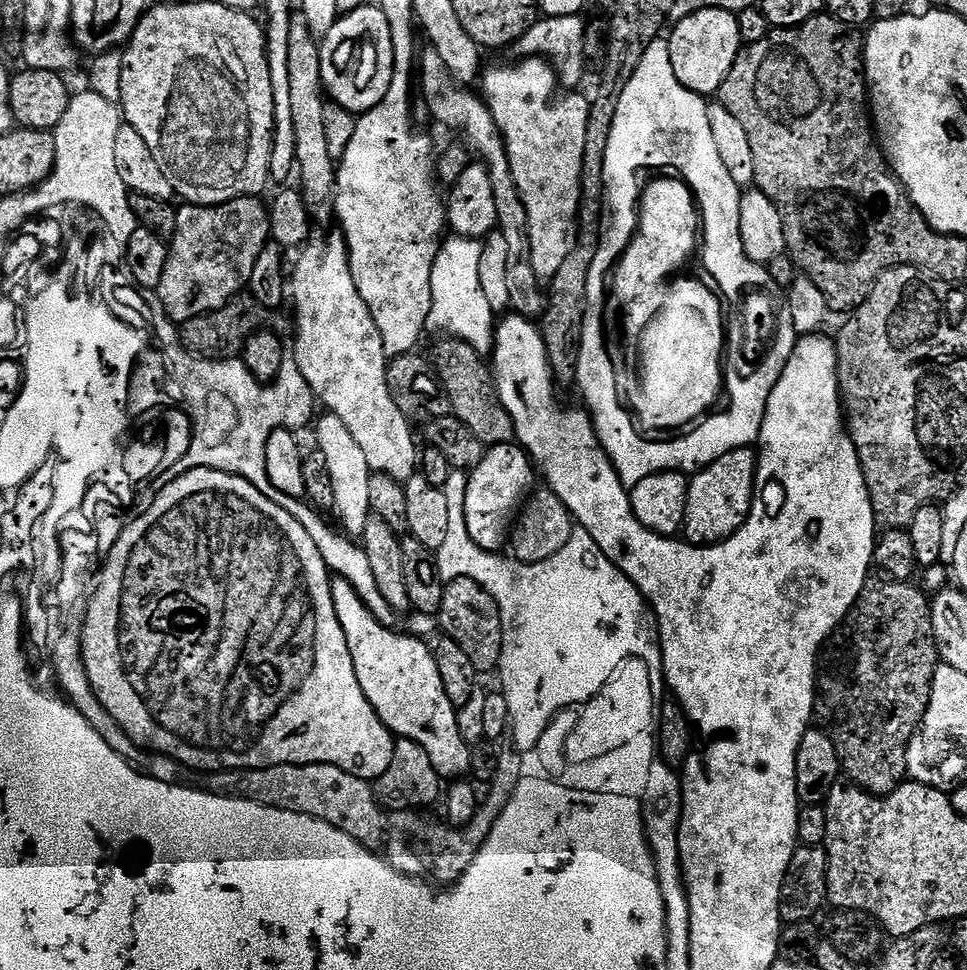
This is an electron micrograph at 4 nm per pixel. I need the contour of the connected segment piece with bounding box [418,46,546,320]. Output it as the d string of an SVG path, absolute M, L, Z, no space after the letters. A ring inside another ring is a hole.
M430 46L425 47L425 52L421 51L418 56L418 86L424 90L424 100L428 103L428 110L433 118L437 120L444 128L449 128L452 132L457 132L459 139L466 145L469 153L473 157L481 158L490 174L490 186L494 193L494 204L497 207L496 215L498 231L501 232L506 240L507 260L506 260L506 279L509 288L510 304L509 307L513 313L524 316L528 319L537 319L545 308L545 297L540 281L533 272L532 264L525 259L527 255L527 226L526 208L522 204L521 195L518 194L517 184L514 182L513 171L510 170L508 161L508 151L504 148L504 141L500 132L496 128L494 118L490 114L488 105L484 103L479 95L476 96L467 87L456 83L456 79L450 74L450 70L446 70L446 62L442 62L442 57L434 51Z

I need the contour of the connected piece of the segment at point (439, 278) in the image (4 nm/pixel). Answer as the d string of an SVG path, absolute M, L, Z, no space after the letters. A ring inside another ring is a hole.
M452 236L445 239L436 254L431 270L431 308L428 328L474 346L482 355L489 355L495 343L496 313L482 291L478 277L478 261L483 245L476 240Z

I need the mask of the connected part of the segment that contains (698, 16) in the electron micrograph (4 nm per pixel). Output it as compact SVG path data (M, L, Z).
M707 8L698 10L686 18L675 21L672 36L667 37L670 50L670 71L678 74L678 82L692 92L708 98L719 93L726 74L734 66L737 56L742 51L739 38L737 13Z

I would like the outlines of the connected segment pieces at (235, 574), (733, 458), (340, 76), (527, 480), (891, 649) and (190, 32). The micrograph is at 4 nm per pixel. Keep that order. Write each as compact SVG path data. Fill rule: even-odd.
M213 468L190 470L186 474L174 478L174 482L170 482L170 486L161 490L154 503L133 519L132 523L128 525L128 529L120 535L118 542L112 547L112 553L108 555L108 559L104 561L98 573L92 599L86 604L88 613L84 616L84 632L79 633L80 645L84 651L84 666L90 680L90 686L94 688L94 694L98 694L98 702L102 702L106 714L110 714L110 718L114 718L114 722L118 722L118 726L122 726L122 730L126 730L128 737L139 748L168 756L188 768L196 769L197 772L227 772L230 768L269 768L283 764L329 764L346 770L346 774L354 774L358 778L374 782L382 774L386 774L386 770L394 758L396 740L392 731L380 721L378 714L370 706L366 694L362 694L362 686L358 686L358 674L354 674L354 658L350 658L350 646L346 646L346 634L342 634L342 626L338 622L338 614L334 610L332 582L333 577L324 564L322 555L319 554L317 547L314 546L313 539L306 534L301 523L292 518L286 510L272 502L270 498L266 498L266 494L262 494L261 490L256 489L253 484L246 482L242 477L232 475L231 472L219 472Z
M755 447L730 450L730 454L722 454L722 458L708 464L689 479L682 529L683 539L687 543L697 546L722 544L744 525L752 509L752 497L756 494L757 463Z
M365 6L345 12L336 25L322 38L322 82L325 93L346 110L363 114L378 106L390 90L390 78L394 66L394 42L390 38L390 26L386 14L378 6Z
M515 443L493 444L478 462L478 466L468 472L466 486L466 530L470 538L482 550L500 552L509 543L512 525L533 491L532 476L534 465L528 459L528 453Z
M870 578L864 583L864 589L862 590L862 594L856 600L855 606L853 606L850 611L848 611L848 615L844 617L844 622L840 625L839 629L833 632L832 635L828 637L822 649L822 655L819 657L818 671L816 673L816 707L814 709L814 720L815 723L819 725L819 727L822 729L822 731L824 731L824 733L826 733L827 736L830 737L830 739L834 742L834 746L838 750L838 758L840 759L840 766L843 775L847 777L847 779L851 781L851 783L855 784L857 788L863 788L864 791L872 793L873 797L883 798L885 796L889 796L890 793L892 793L892 791L894 791L899 784L905 783L906 777L908 776L908 767L906 766L906 750L908 749L908 743L910 743L910 741L912 740L913 734L916 732L917 728L920 727L921 722L924 721L924 715L926 714L926 710L928 709L928 703L930 702L930 698L932 697L932 679L934 678L934 674L936 673L938 655L936 640L932 634L932 617L930 615L929 597L924 597L923 594L915 588L915 583L905 582L902 580L894 580L891 578L879 579L880 580L876 580L876 578Z
M219 2L212 4L164 4L161 8L153 7L145 11L140 23L132 31L132 38L123 49L122 58L122 105L123 119L150 146L150 154L154 154L154 162L162 166L162 174L170 178L170 186L177 197L181 196L188 204L225 204L237 200L239 196L261 195L267 184L270 184L270 154L272 153L272 131L276 128L274 118L274 90L270 90L270 70L264 49L264 28L255 19L255 15L238 10L230 10Z

